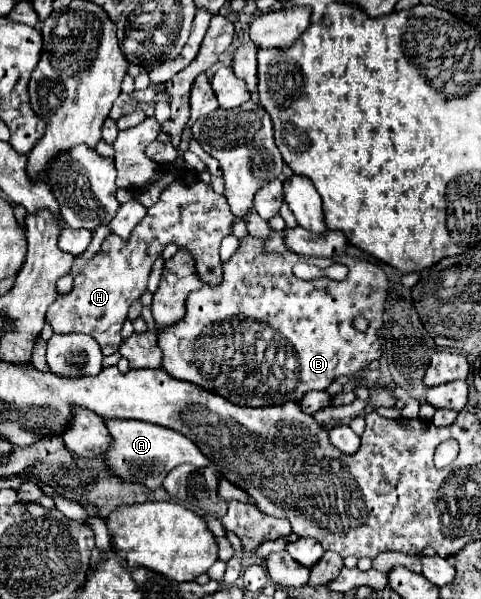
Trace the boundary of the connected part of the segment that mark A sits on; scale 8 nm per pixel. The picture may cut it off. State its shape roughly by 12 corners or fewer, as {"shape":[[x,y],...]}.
{"shape":[[104,420],[104,462],[150,490],[174,466],[210,464],[190,438],[134,420]]}

